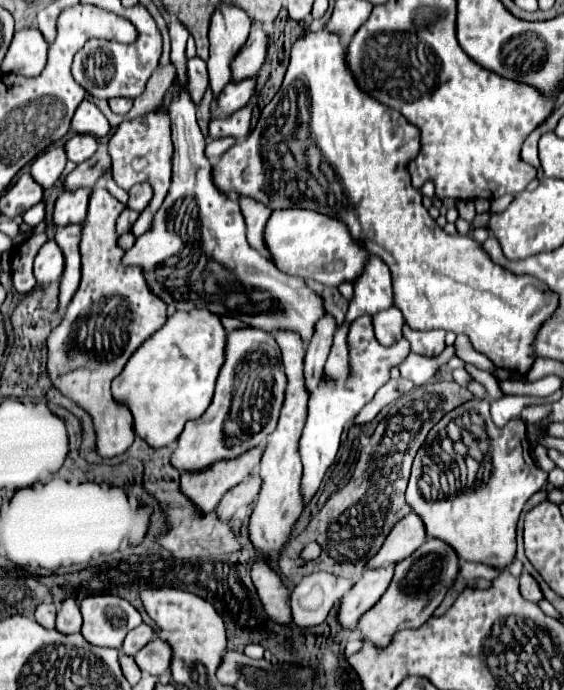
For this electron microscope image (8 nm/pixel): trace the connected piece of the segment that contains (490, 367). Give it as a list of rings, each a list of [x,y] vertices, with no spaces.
[[[460,334],[455,340],[456,355],[465,363],[471,363],[480,369],[492,373],[497,367],[482,353],[477,352],[472,346],[467,336]]]

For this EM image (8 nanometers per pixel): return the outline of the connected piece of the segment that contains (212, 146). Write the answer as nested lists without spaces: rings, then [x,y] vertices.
[[[233,137],[210,139],[206,144],[205,155],[213,165],[216,165],[217,161],[219,161],[219,157],[234,144],[235,139]]]

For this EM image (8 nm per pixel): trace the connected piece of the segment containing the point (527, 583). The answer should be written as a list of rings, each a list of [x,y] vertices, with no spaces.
[[[523,571],[521,577],[519,577],[519,583],[521,583],[521,595],[527,599],[527,601],[533,601],[533,603],[539,603],[543,599],[543,593],[539,589],[539,583],[527,573]]]

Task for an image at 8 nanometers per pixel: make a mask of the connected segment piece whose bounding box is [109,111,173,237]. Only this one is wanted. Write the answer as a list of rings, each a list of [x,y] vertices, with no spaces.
[[[155,111],[147,113],[145,117],[133,119],[133,121],[123,121],[115,135],[109,139],[109,157],[113,163],[113,179],[119,187],[131,189],[137,183],[149,183],[153,187],[153,201],[139,213],[137,221],[131,227],[131,233],[135,237],[143,235],[145,229],[149,229],[151,219],[159,205],[163,203],[169,185],[171,185],[171,155],[173,155],[173,143],[169,135],[169,115],[167,111]]]

